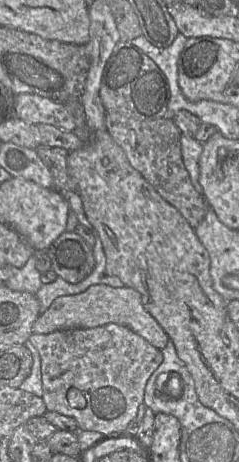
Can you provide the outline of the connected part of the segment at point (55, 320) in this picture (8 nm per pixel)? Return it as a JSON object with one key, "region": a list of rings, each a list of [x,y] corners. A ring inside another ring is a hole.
{"region":[[[92,285],[76,295],[57,297],[32,325],[32,333],[48,334],[54,331],[94,328],[110,323],[125,326],[143,337],[155,348],[162,350],[169,337],[158,322],[144,309],[141,295],[133,288]]]}

